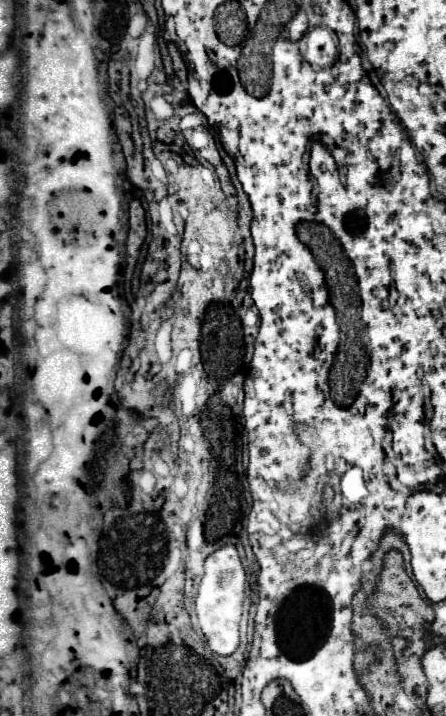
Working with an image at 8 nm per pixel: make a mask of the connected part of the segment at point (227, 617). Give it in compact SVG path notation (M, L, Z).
M225 544L205 560L205 574L199 584L199 592L195 598L195 612L199 618L199 626L207 638L209 648L215 654L229 656L239 646L239 620L243 608L243 594L247 576L235 544Z

